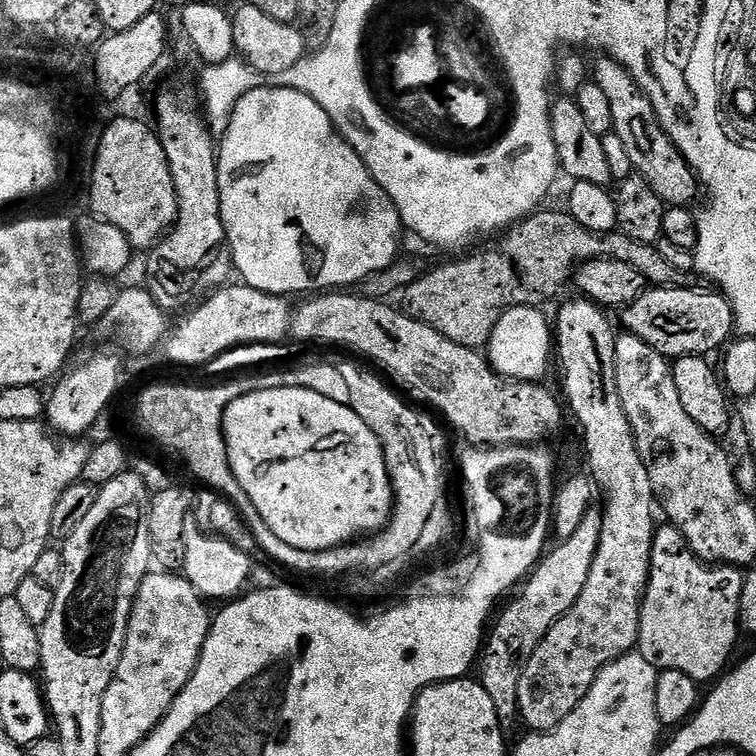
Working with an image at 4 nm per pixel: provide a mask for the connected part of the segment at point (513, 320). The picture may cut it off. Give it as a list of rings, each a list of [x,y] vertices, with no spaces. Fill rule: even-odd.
[[[539,307],[511,308],[494,326],[486,345],[486,359],[502,377],[517,382],[540,382],[545,378],[548,359],[554,356],[554,332],[550,320],[540,313]]]

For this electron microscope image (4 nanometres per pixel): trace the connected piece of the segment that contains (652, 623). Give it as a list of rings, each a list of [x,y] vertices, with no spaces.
[[[657,527],[656,537],[652,540],[648,587],[644,589],[644,605],[640,607],[638,651],[642,658],[658,670],[682,670],[682,674],[690,674],[697,682],[715,681],[729,667],[728,659],[736,648],[736,639],[742,636],[740,599],[745,579],[745,573],[731,564],[713,566],[699,560],[676,528]]]

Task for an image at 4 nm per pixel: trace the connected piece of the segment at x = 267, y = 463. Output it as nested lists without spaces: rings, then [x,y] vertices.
[[[261,388],[249,390],[242,398],[230,402],[230,406],[224,415],[224,438],[226,450],[228,451],[228,464],[232,468],[234,478],[240,483],[240,488],[250,496],[255,509],[262,516],[262,521],[281,539],[286,546],[294,546],[298,550],[307,552],[330,552],[347,545],[358,538],[376,534],[388,523],[393,512],[393,490],[391,480],[388,477],[387,464],[384,461],[385,447],[380,444],[374,430],[366,426],[357,409],[347,403],[339,404],[323,397],[314,390],[304,388]]]

